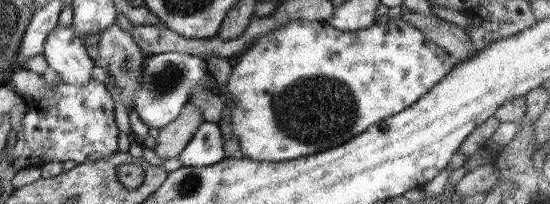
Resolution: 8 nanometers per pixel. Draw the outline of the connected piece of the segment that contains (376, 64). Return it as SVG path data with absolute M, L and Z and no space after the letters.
M400 16L386 24L375 22L362 30L338 30L323 21L290 19L247 47L232 67L226 92L217 89L217 93L232 104L228 116L241 158L282 162L342 145L383 118L406 110L436 86L456 62L422 30L404 22Z

